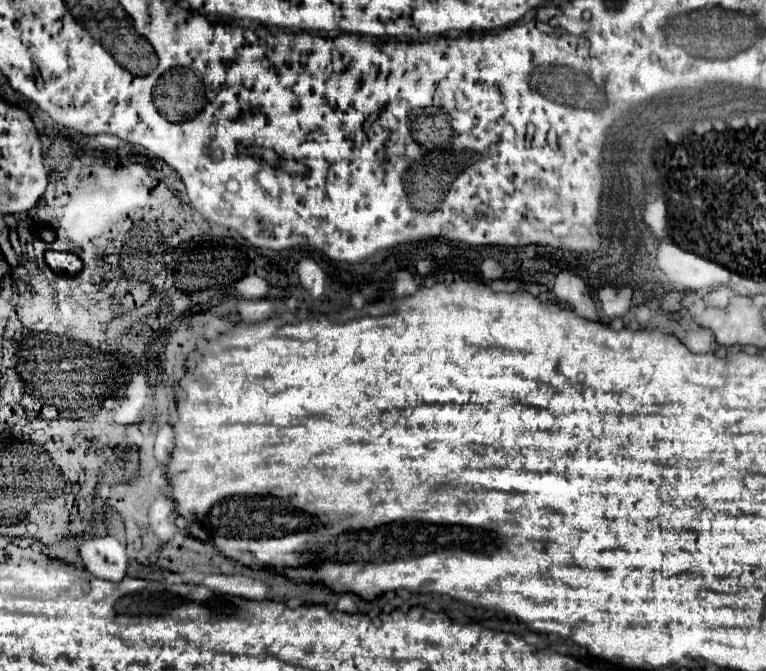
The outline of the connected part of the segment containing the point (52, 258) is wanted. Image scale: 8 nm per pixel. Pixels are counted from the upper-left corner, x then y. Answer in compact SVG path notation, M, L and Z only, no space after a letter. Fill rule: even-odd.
M47 251L45 253L45 261L47 265L59 273L59 275L77 275L81 269L83 269L83 263L81 259L75 255L75 253L57 253L57 251Z

